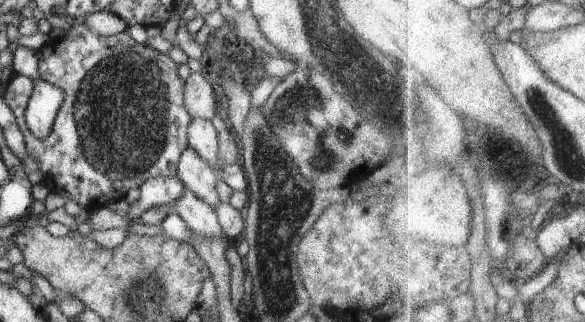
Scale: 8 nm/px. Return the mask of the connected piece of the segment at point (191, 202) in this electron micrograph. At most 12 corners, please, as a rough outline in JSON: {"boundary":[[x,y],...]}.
{"boundary":[[186,189],[174,203],[194,233],[224,238],[215,208]]}

